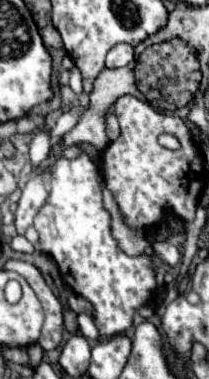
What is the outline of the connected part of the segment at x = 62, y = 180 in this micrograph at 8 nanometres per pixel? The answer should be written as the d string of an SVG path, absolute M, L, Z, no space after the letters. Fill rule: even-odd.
M84 152L72 160L56 160L50 196L38 212L38 242L34 248L52 256L60 274L70 276L70 288L92 302L94 322L106 338L124 334L132 326L136 308L144 306L156 288L150 256L126 256L112 238L110 216L102 208L98 168Z

